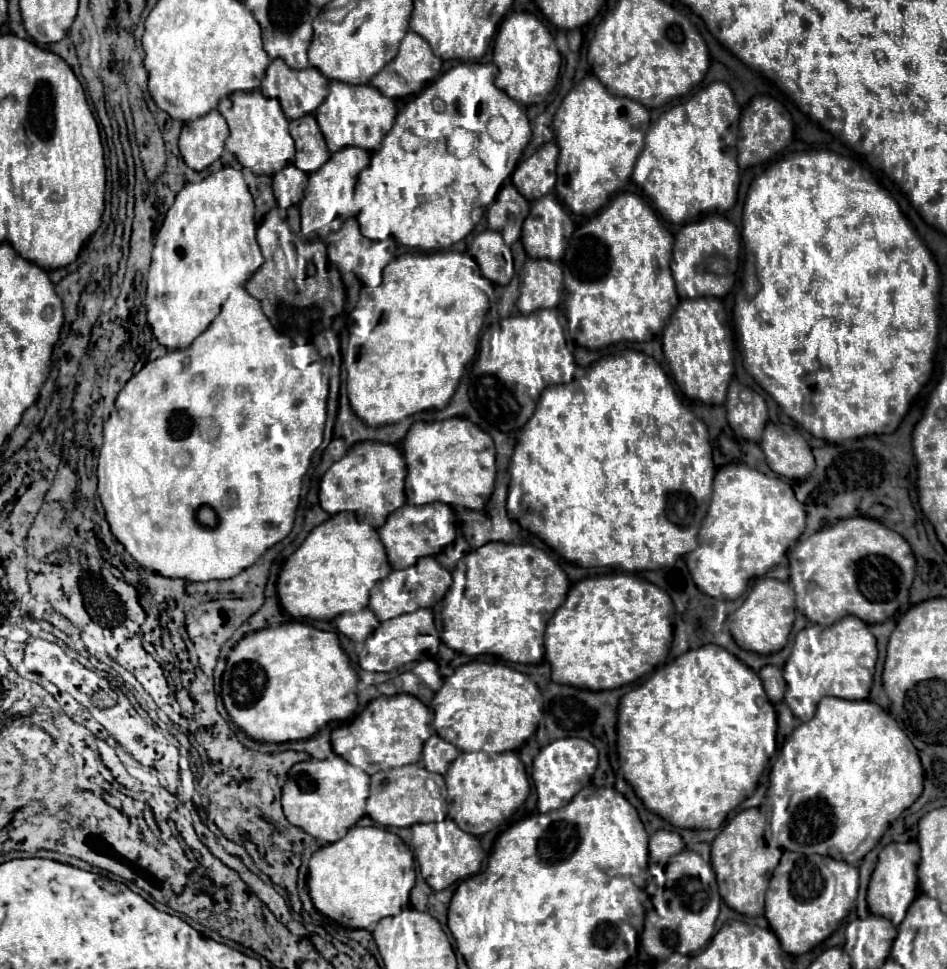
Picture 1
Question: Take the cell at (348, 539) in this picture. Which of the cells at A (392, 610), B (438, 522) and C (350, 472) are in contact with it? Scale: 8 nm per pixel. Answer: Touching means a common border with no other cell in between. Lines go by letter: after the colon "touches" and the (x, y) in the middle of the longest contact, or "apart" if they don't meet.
A: touches (376, 584)
B: touches (384, 548)
C: touches (357, 515)

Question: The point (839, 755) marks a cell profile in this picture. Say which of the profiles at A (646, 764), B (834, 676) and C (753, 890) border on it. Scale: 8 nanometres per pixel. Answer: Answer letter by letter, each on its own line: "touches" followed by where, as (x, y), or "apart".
A: touches (772, 758)
B: touches (831, 696)
C: touches (766, 829)

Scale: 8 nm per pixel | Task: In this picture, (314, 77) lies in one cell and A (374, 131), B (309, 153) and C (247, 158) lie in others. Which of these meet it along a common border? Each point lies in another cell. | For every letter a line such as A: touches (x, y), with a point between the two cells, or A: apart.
A: touches (324, 99)
B: touches (301, 117)
C: touches (277, 101)

